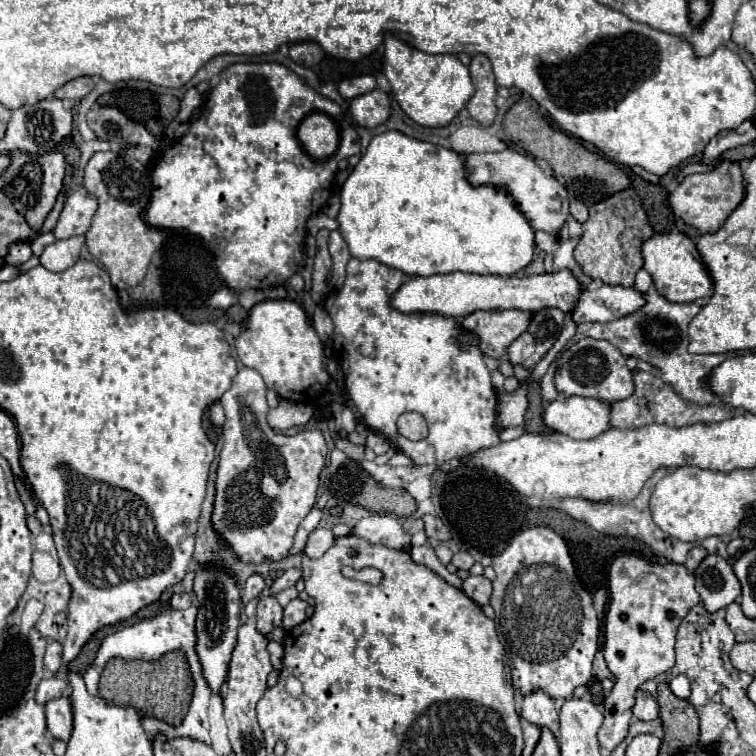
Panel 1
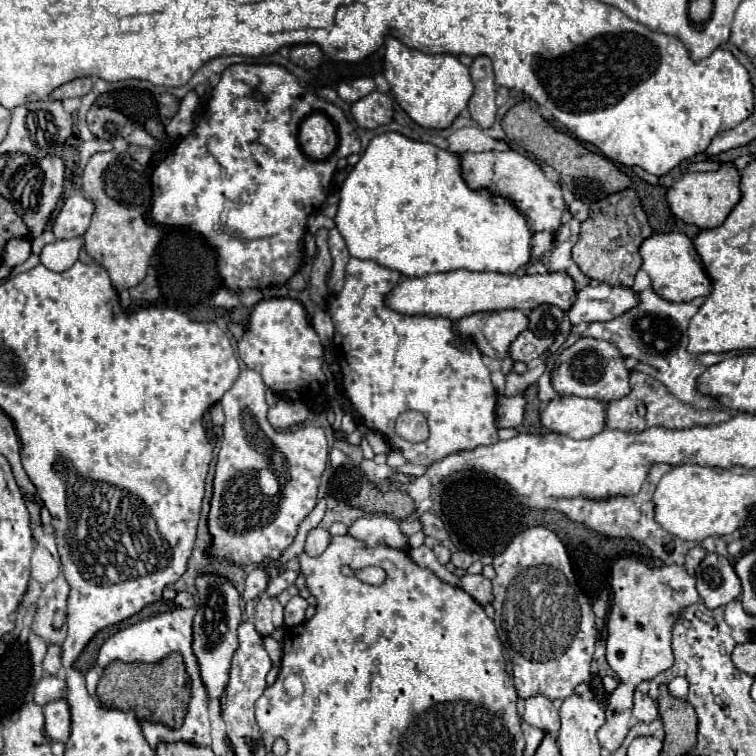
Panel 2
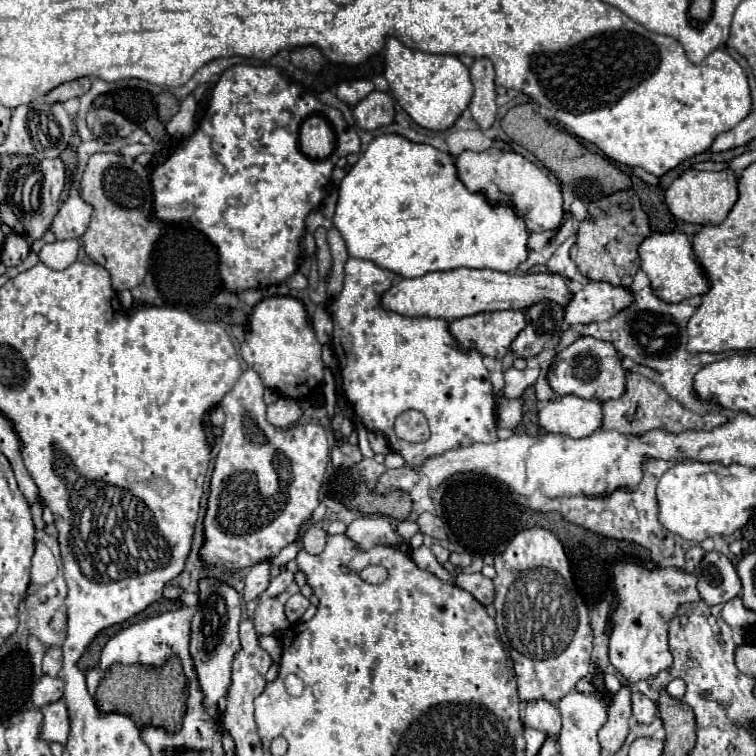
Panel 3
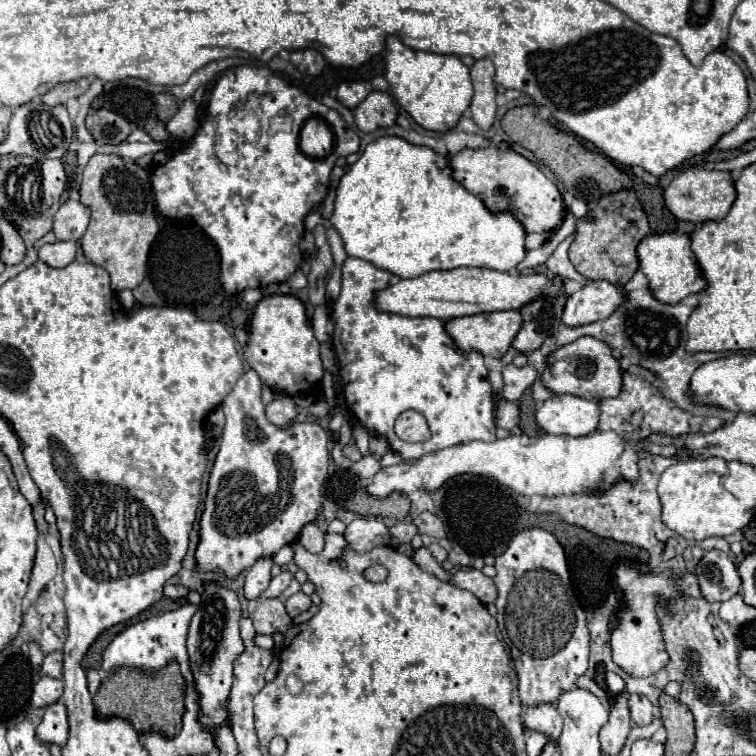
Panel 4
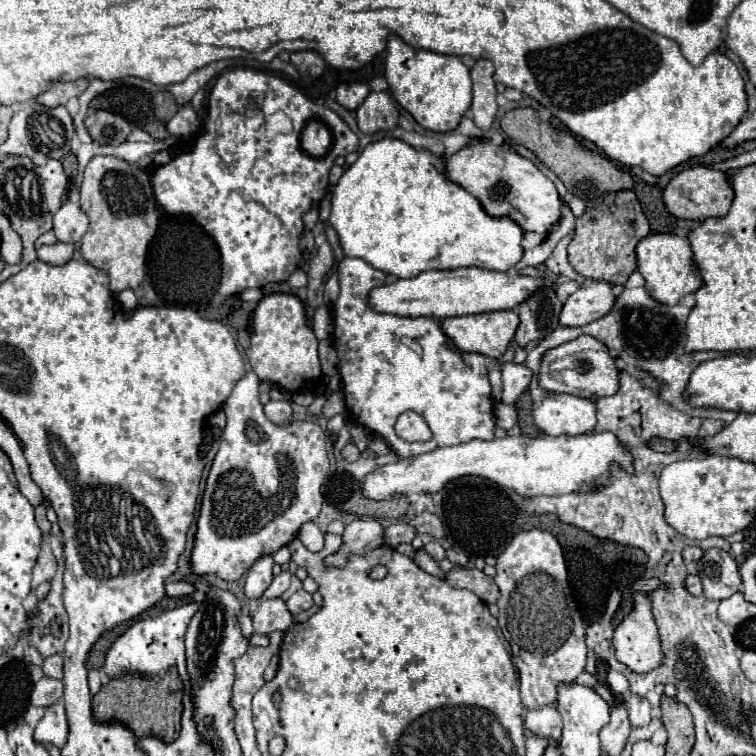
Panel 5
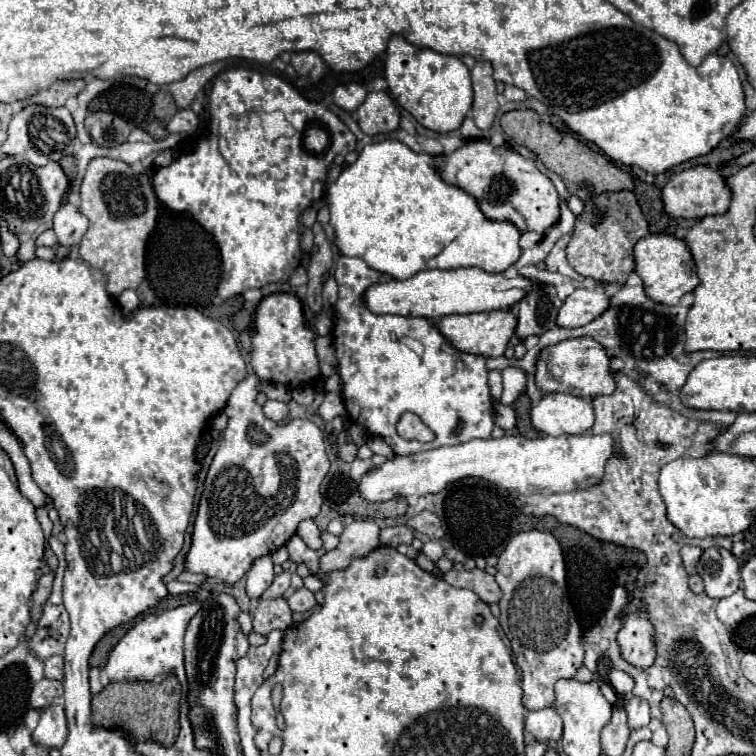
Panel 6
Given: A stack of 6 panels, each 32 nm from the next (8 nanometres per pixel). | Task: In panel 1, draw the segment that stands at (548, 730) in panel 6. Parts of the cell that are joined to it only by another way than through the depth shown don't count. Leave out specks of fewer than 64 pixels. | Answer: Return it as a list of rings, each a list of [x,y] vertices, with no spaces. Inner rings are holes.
[[[542,690],[532,692],[524,698],[522,706],[522,718],[538,728],[548,728],[554,736],[558,734],[558,712],[554,708],[554,700],[546,696]]]

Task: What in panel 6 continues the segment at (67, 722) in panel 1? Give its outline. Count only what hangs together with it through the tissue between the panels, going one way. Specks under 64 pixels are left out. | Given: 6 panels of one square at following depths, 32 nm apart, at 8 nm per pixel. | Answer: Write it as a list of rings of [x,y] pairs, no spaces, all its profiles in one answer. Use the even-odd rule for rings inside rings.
[[[56,704],[46,708],[40,714],[38,726],[32,732],[32,742],[36,742],[42,748],[62,748],[68,736],[68,726],[66,726],[66,716],[64,716],[64,706]]]

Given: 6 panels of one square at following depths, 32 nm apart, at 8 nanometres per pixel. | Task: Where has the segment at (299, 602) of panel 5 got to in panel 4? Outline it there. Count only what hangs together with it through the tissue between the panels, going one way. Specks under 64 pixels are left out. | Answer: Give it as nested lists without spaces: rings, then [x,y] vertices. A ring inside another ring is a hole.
[[[302,590],[296,592],[296,594],[292,594],[292,596],[286,600],[286,610],[288,610],[288,614],[290,614],[292,618],[296,618],[296,616],[302,614],[302,612],[306,612],[310,606],[312,606],[312,600],[310,600],[310,596],[306,596]]]

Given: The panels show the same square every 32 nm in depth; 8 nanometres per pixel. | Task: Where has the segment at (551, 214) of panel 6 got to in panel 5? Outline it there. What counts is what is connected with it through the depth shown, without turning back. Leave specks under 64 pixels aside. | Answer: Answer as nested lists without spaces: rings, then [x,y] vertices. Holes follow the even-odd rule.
[[[484,140],[472,146],[464,146],[462,150],[446,158],[444,166],[446,166],[444,170],[446,178],[468,190],[472,196],[476,196],[484,212],[492,218],[508,216],[524,232],[538,232],[538,234],[546,234],[560,220],[562,202],[554,182],[546,178],[532,160],[520,156],[514,150],[504,150],[502,146],[494,146]]]

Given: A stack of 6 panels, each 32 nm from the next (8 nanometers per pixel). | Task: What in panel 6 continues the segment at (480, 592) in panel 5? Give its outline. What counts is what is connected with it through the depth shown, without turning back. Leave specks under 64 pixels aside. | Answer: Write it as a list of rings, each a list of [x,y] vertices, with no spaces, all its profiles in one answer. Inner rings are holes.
[[[472,568],[472,570],[450,570],[450,572],[444,572],[444,580],[450,586],[454,586],[454,588],[472,590],[486,604],[498,602],[502,598],[500,586],[494,580],[494,576],[490,576],[488,572],[484,572],[480,568]]]

